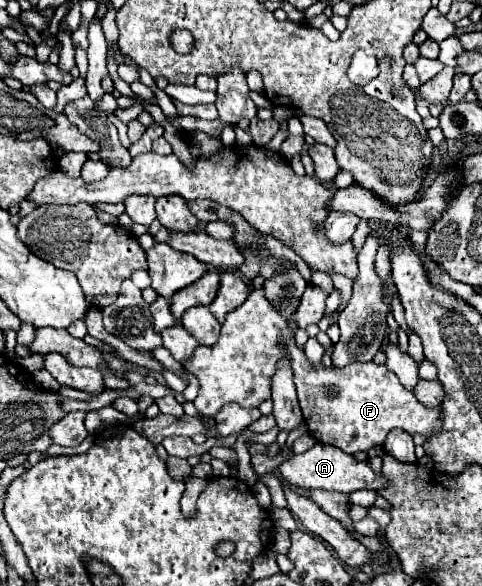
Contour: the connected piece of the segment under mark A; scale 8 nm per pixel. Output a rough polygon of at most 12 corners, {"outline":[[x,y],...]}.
{"outline":[[316,443],[280,463],[294,487],[352,493],[386,485],[366,461]]}

